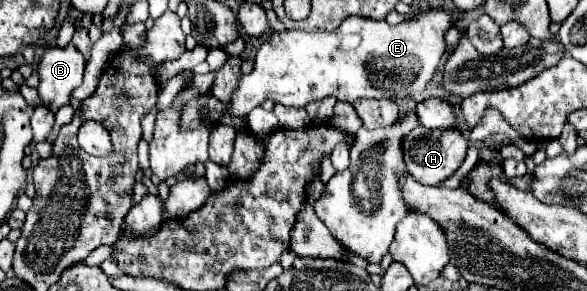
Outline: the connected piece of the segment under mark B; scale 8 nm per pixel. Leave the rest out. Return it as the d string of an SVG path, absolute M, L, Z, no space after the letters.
M74 43L44 51L38 63L38 95L46 107L58 111L60 105L70 101L72 91L82 83L84 63L86 59L74 49Z

